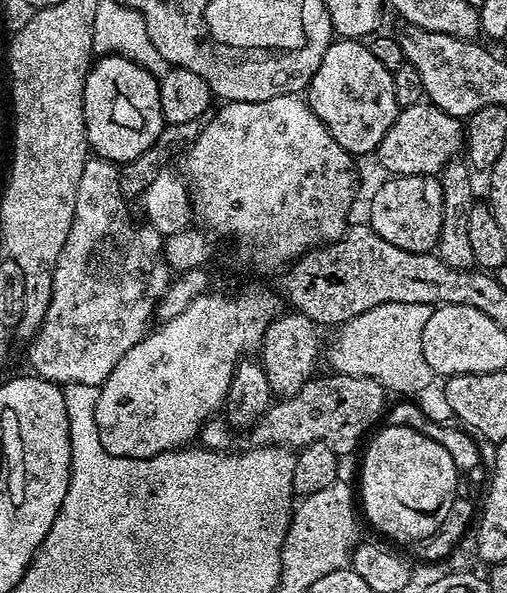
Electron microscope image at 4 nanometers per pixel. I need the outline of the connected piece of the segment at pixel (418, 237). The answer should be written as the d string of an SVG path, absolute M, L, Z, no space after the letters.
M414 174L413 176L391 176L375 190L371 198L371 229L381 236L381 240L389 240L389 244L397 244L397 248L405 248L405 252L421 252L430 254L438 247L441 236L441 218L445 213L445 196L443 183L438 177L430 174Z

